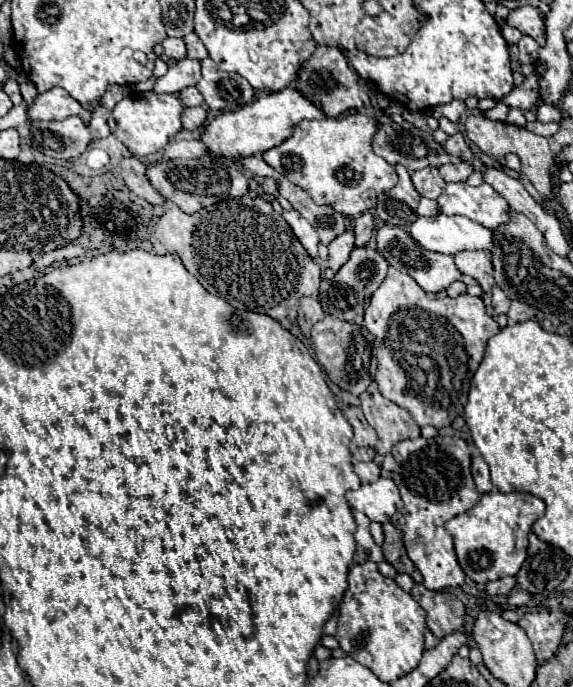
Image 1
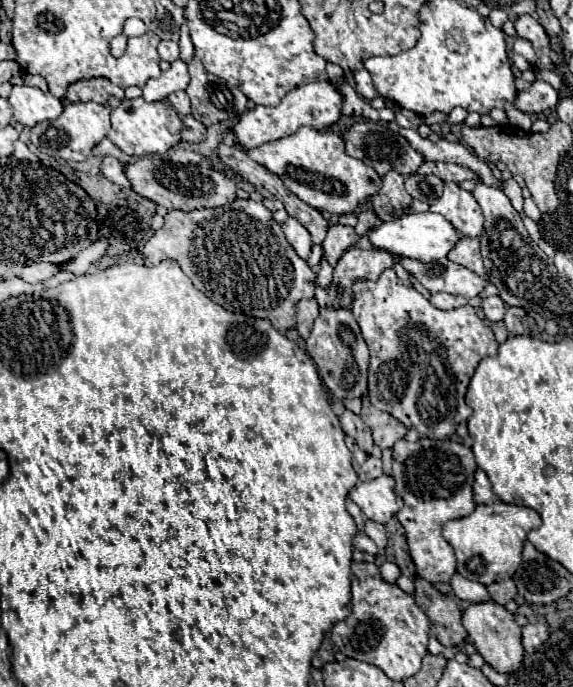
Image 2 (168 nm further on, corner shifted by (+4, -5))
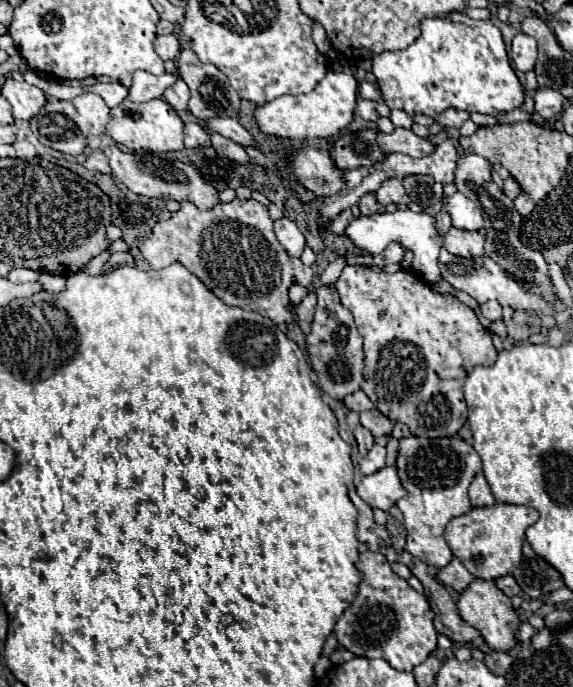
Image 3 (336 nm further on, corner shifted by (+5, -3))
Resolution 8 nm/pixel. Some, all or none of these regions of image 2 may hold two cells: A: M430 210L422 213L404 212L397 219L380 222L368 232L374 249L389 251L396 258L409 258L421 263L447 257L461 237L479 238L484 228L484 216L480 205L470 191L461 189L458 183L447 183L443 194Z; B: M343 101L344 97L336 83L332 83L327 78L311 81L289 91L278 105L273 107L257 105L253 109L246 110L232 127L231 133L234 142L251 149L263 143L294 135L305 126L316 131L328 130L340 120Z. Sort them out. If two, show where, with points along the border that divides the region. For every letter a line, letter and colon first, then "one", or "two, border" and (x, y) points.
A: two, border (430, 210), (439, 213), (460, 237)
B: one

